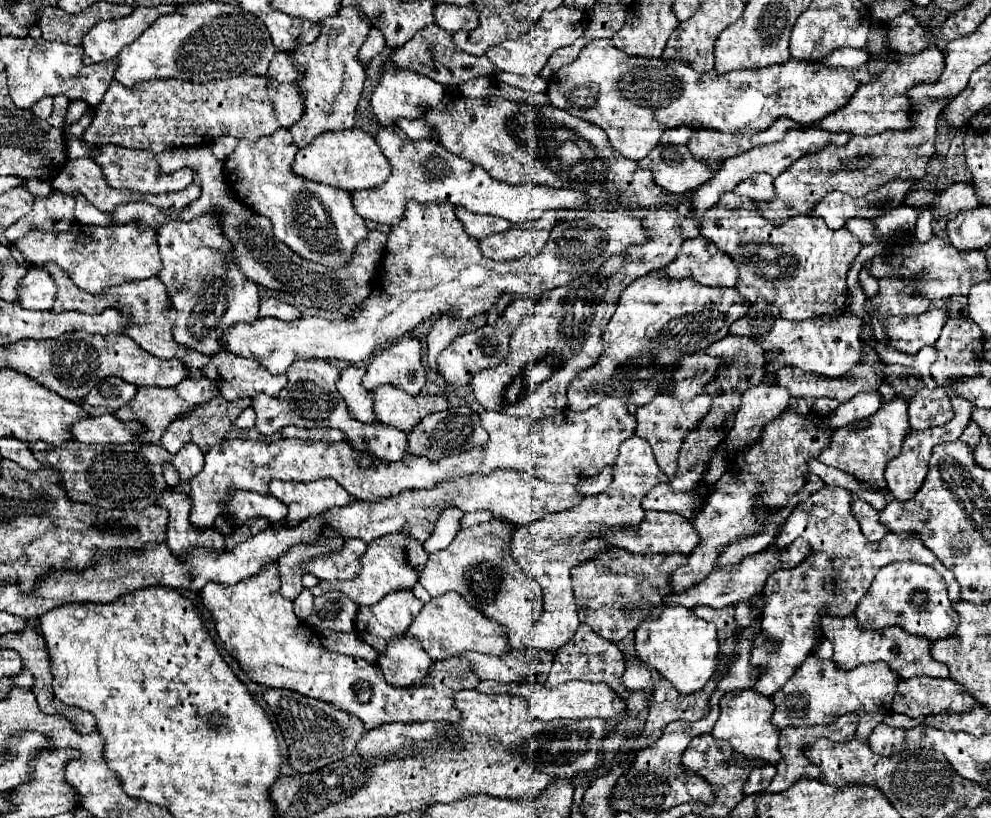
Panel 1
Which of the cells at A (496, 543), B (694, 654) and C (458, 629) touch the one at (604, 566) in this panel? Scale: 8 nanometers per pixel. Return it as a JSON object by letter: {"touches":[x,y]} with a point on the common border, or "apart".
{"A":"apart","B":{"touches":[648,616]},"C":"apart"}

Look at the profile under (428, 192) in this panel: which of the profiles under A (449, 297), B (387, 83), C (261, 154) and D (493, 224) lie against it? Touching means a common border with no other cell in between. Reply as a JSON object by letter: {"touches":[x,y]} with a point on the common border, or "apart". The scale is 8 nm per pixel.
{"A":{"touches":[422,203]},"B":{"touches":[388,127]},"C":{"touches":[355,208]},"D":{"touches":[485,214]}}

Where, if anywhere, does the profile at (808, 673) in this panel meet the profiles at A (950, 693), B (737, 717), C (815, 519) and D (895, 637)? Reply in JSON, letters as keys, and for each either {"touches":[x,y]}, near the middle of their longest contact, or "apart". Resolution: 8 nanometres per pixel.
{"A":{"touches":[894,694]},"B":{"touches":[772,715]},"C":{"touches":[791,675]},"D":{"touches":[868,663]}}

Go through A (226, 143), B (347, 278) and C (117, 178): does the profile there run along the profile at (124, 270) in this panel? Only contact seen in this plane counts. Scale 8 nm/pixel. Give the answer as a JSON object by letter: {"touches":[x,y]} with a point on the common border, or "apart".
{"A":"apart","B":{"touches":[138,222]},"C":"apart"}

